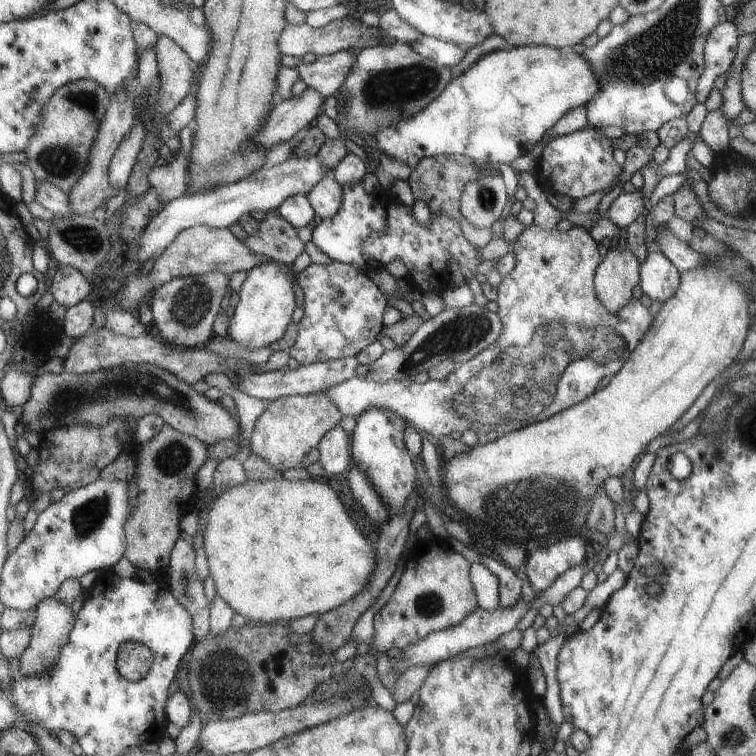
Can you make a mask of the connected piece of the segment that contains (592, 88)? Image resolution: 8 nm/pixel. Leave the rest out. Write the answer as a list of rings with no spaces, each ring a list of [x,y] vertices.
[[[527,45],[490,52],[475,62],[468,70],[453,79],[430,105],[408,120],[400,120],[376,132],[376,149],[382,150],[392,160],[404,162],[411,168],[423,159],[437,155],[462,155],[484,168],[510,165],[517,158],[530,153],[546,131],[570,110],[587,106],[602,92],[594,66],[583,55],[571,48],[551,48],[545,45]]]

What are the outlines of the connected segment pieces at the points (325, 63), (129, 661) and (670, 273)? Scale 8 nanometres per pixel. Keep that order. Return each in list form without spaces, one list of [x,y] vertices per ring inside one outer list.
[[[349,49],[318,57],[316,62],[310,64],[300,59],[293,72],[308,85],[308,88],[314,88],[326,99],[328,96],[337,95],[340,84],[346,80],[356,62],[356,56],[356,52]]]
[[[129,639],[120,647],[117,668],[126,680],[138,682],[152,670],[155,658],[155,652],[144,641]]]
[[[650,252],[641,264],[640,286],[652,301],[666,303],[681,287],[681,270],[664,253]]]

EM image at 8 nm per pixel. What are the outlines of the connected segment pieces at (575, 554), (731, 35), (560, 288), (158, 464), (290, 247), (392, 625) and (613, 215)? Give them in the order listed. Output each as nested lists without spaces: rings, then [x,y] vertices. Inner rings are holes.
[[[571,536],[532,552],[521,573],[531,582],[534,592],[542,593],[561,574],[586,560],[590,551],[584,537]]]
[[[733,21],[722,22],[709,33],[705,45],[705,71],[698,83],[697,102],[705,103],[716,77],[728,73],[736,57],[739,36]]]
[[[532,224],[529,226],[527,230],[524,230],[520,236],[518,236],[518,239],[514,241],[513,244],[513,252],[516,254],[516,266],[514,266],[514,270],[510,272],[509,274],[506,274],[504,276],[504,280],[502,280],[502,283],[497,287],[498,288],[498,307],[499,312],[497,313],[498,316],[500,316],[500,319],[502,320],[502,334],[500,334],[500,338],[498,338],[497,342],[494,342],[494,344],[490,344],[488,348],[486,348],[485,351],[480,352],[477,356],[474,356],[474,359],[468,360],[465,364],[460,365],[456,371],[452,372],[447,378],[439,379],[439,380],[433,380],[430,379],[428,382],[424,384],[418,384],[415,380],[410,383],[410,381],[404,380],[386,380],[386,382],[377,382],[376,380],[368,380],[368,378],[363,378],[360,376],[355,375],[353,378],[350,378],[349,380],[344,380],[344,382],[340,382],[340,384],[336,384],[336,386],[330,386],[328,390],[324,390],[324,396],[330,400],[332,404],[336,404],[336,408],[338,408],[339,412],[342,412],[343,416],[354,416],[354,418],[360,418],[360,415],[364,415],[365,412],[368,412],[369,410],[372,410],[372,408],[377,409],[386,409],[390,410],[390,412],[394,412],[394,414],[398,414],[406,422],[406,424],[410,424],[410,426],[414,426],[416,430],[420,431],[422,434],[430,438],[434,442],[438,442],[442,437],[450,435],[452,432],[460,432],[464,433],[465,431],[468,431],[471,428],[474,428],[476,433],[479,432],[486,432],[487,430],[496,430],[498,432],[498,436],[502,437],[503,435],[506,435],[510,432],[517,431],[518,429],[530,427],[532,424],[541,422],[545,419],[550,419],[552,416],[557,415],[558,412],[566,411],[570,406],[574,407],[576,404],[582,403],[582,400],[589,399],[591,395],[594,395],[594,392],[596,392],[596,388],[598,388],[598,382],[604,378],[604,376],[612,376],[612,374],[616,375],[629,361],[629,357],[633,355],[633,352],[641,345],[641,341],[645,338],[645,336],[648,334],[650,330],[650,322],[652,322],[652,316],[650,316],[650,312],[648,312],[648,308],[646,306],[642,306],[640,304],[640,300],[637,298],[632,298],[628,304],[626,304],[625,307],[623,307],[618,312],[609,312],[608,309],[605,308],[604,305],[601,304],[600,301],[598,301],[597,298],[597,292],[596,292],[596,275],[597,275],[597,269],[601,265],[601,257],[600,252],[598,251],[599,244],[592,239],[592,236],[589,234],[587,230],[584,230],[584,228],[578,228],[578,226],[573,225],[570,230],[567,232],[560,232],[560,230],[554,229],[554,230],[542,230],[540,226],[536,226],[536,224]]]
[[[165,423],[162,430],[156,433],[156,436],[141,446],[135,472],[138,482],[134,483],[138,491],[137,503],[133,515],[130,516],[130,520],[125,526],[128,541],[125,557],[136,570],[146,569],[155,573],[168,568],[172,563],[171,551],[182,532],[180,518],[182,515],[193,511],[202,499],[202,494],[197,489],[196,476],[198,470],[202,468],[202,464],[205,464],[208,460],[208,445],[203,444],[194,436],[186,436],[185,433],[178,432],[170,424]]]
[[[275,211],[266,212],[265,218],[258,222],[258,231],[248,234],[242,244],[254,252],[254,256],[258,254],[282,264],[293,265],[296,258],[305,252],[305,244],[300,240],[298,228]]]
[[[430,540],[428,546],[425,546],[425,542],[417,541],[411,549],[396,590],[374,616],[376,633],[369,648],[372,657],[376,658],[378,652],[387,653],[392,647],[410,647],[410,644],[417,644],[418,640],[423,640],[434,632],[453,628],[456,624],[461,624],[480,604],[473,586],[468,558],[452,552],[452,548],[446,546],[440,546],[440,554],[436,556]]]
[[[636,189],[630,194],[618,192],[615,202],[606,211],[605,218],[612,222],[622,231],[643,214],[644,209],[649,208],[644,192]]]

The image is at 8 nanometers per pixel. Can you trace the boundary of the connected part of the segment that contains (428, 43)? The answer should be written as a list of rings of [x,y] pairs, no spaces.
[[[425,35],[418,42],[406,42],[406,44],[422,58],[428,58],[432,62],[436,62],[438,66],[446,66],[448,69],[452,69],[460,63],[468,50],[464,45],[453,44]]]

